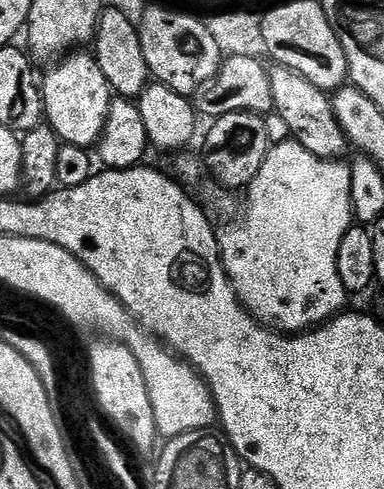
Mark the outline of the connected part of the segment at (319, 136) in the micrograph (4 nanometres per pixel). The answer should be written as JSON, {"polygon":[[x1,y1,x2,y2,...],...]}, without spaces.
{"polygon":[[273,64,268,71,271,80,273,112,287,122,290,137,297,140,299,146,303,146,303,150,311,150,315,158,336,161,344,157,347,141,333,113,330,93,319,90,319,86,311,86,311,82,303,78,303,74,282,64]]}

